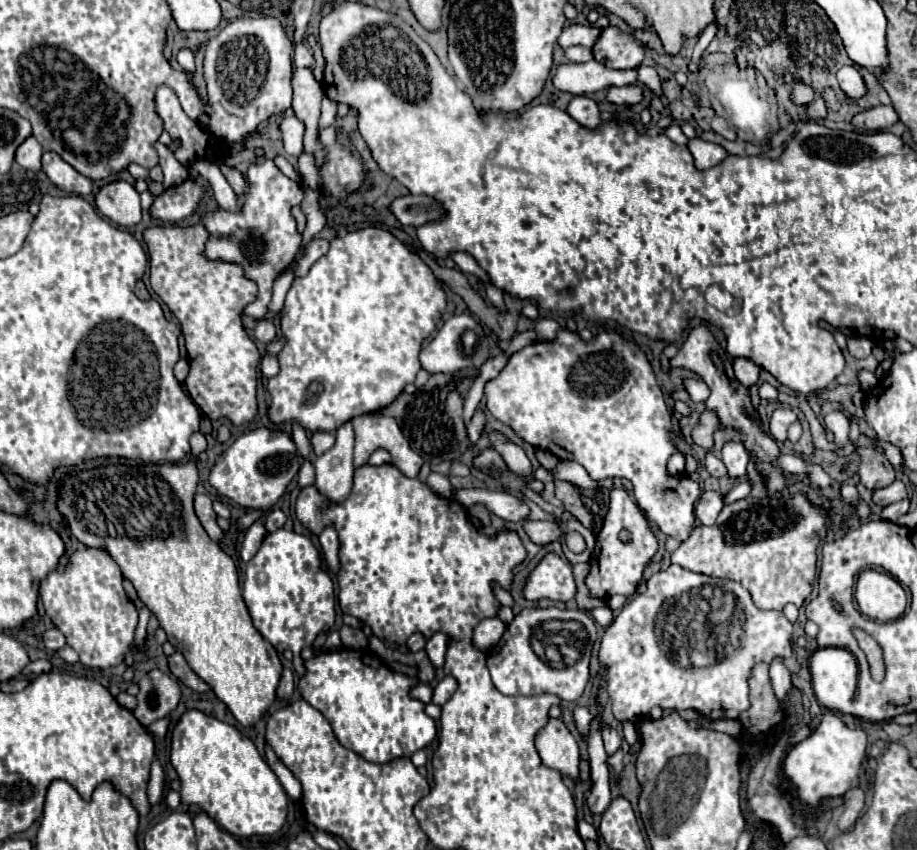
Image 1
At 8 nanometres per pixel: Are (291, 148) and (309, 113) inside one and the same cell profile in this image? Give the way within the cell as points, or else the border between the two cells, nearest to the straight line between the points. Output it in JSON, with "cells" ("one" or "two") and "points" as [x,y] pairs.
{"cells":"two","points":[[291,112],[296,117],[298,117],[300,121],[303,121],[304,125],[306,126],[305,137],[303,140],[305,150]]}

